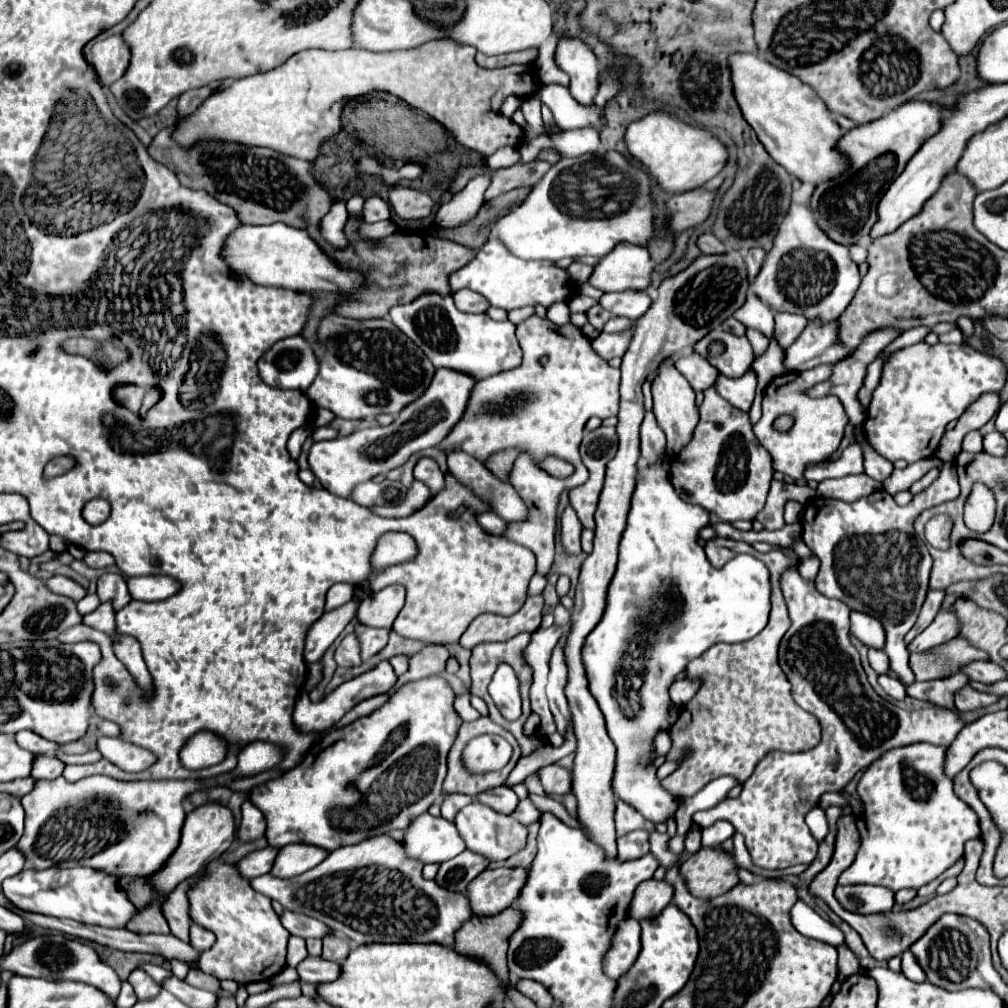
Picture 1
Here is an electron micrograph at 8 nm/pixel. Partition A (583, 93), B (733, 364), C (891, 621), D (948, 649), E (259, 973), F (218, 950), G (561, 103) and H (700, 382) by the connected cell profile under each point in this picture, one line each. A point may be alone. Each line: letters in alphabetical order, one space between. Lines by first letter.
A
B
C
D
E F
G
H

